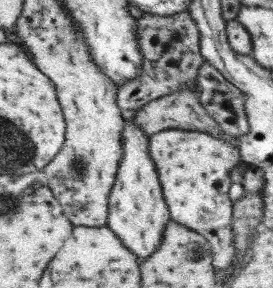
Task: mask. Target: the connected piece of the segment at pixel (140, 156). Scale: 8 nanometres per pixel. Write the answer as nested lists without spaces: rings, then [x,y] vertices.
[[[133,119],[126,121],[122,132],[123,154],[108,198],[107,228],[138,256],[139,263],[157,250],[165,226],[171,220],[155,161],[150,155],[149,141],[145,131]]]

